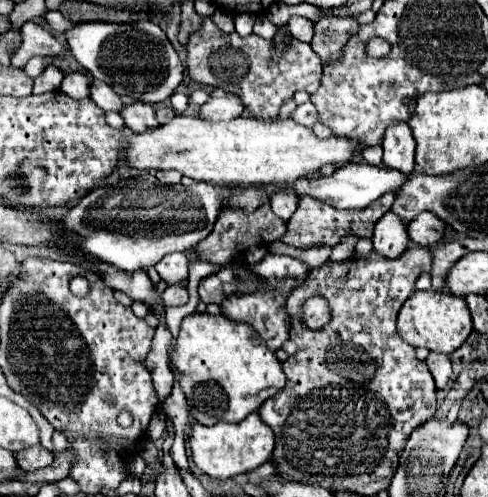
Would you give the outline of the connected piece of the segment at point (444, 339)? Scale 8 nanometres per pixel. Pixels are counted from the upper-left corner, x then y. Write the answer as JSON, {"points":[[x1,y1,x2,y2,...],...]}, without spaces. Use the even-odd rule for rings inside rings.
{"points":[[416,290,402,304,398,314,398,334,402,336,402,340,412,344,414,348,426,346,428,350,452,354,464,344,470,332,472,332,472,318,470,318,466,300,454,294,436,292,436,290,426,290,426,292]]}

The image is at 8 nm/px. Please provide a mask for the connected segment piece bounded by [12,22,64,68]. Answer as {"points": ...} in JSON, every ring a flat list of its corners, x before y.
{"points":[[24,22,22,26,22,46,12,56,12,66,22,68,32,56,60,56,64,52,62,44,52,36,52,32,38,22]]}

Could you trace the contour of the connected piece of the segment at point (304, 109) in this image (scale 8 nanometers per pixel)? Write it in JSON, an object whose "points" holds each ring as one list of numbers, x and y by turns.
{"points":[[312,102,300,104,300,106,294,110,292,118,294,118,296,122,302,122,304,126,310,126,310,128,320,120,320,118,318,118,318,110,316,110,316,106,314,106]]}

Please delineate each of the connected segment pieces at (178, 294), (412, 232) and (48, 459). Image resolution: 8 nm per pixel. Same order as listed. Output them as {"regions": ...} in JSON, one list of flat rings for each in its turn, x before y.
{"regions":[[[176,282,172,286,168,286,162,292,162,304,168,306,182,306,188,302,188,288,184,286,184,282]],[[422,212,414,220,408,222,408,236,412,242,420,246,432,246,438,240,442,240,442,226,444,222,432,214,432,212]],[[36,444,36,446,30,446,22,452,16,454,16,462,18,462,18,468,26,470,26,472,34,472,34,470,42,470,42,468,48,468,52,464,54,456,50,450,46,450,44,446]]]}

